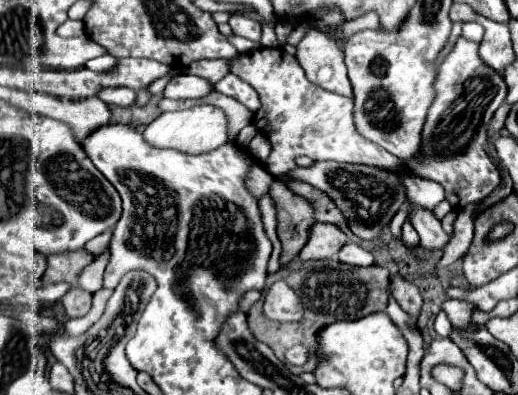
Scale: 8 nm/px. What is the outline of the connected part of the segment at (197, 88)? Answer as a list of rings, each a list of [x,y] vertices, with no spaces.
[[[178,74],[164,88],[166,98],[178,98],[178,100],[202,98],[208,92],[212,92],[212,84],[208,84],[208,80],[204,80],[200,76],[192,76],[192,74]]]

